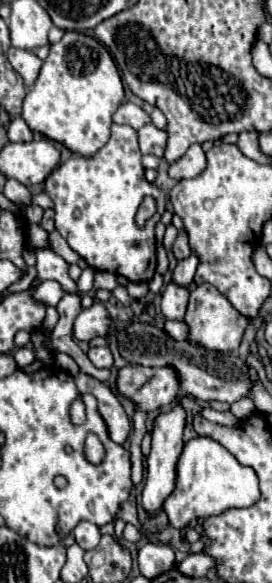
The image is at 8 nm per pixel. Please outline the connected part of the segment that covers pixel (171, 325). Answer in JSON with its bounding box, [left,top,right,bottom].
[164,321,188,341]

